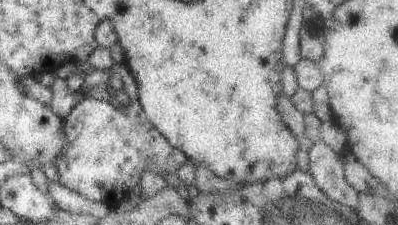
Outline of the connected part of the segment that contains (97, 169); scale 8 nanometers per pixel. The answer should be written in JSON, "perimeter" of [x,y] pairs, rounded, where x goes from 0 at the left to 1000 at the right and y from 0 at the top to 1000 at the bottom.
{"perimeter":[[[307,436],[274,449],[239,449],[216,440],[186,471],[168,520],[158,529],[161,604],[166,609],[166,658],[141,698],[136,724],[143,742],[143,809],[153,822],[193,849],[221,889],[254,893],[269,907],[279,929],[289,929],[324,867],[334,840],[352,822],[352,796],[359,769],[379,756],[384,769],[440,773],[440,760],[462,724],[470,724],[472,698],[440,662],[425,631],[372,547],[362,516],[359,484],[339,444]]]}

